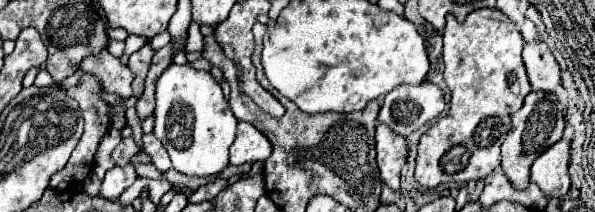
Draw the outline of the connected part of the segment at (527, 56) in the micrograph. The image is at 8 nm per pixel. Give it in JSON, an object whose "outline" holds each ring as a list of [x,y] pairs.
{"outline":[[[526,42],[522,50],[522,60],[526,64],[532,90],[556,92],[556,88],[560,86],[560,66],[546,42]]]}

